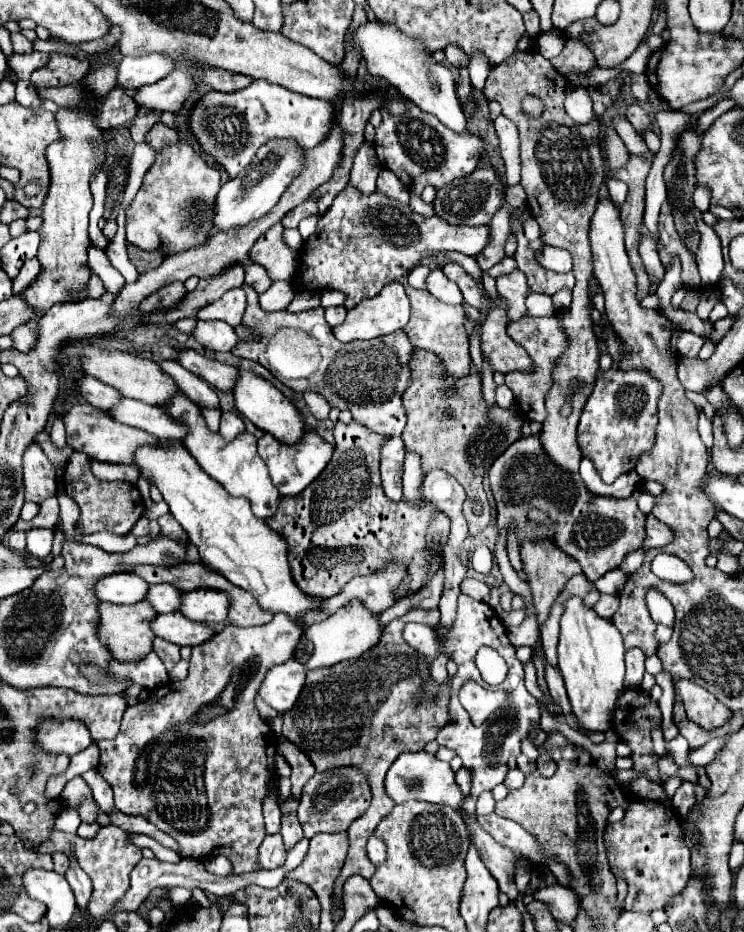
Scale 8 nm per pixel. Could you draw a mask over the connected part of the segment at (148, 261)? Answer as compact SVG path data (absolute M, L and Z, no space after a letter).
M128 244L128 256L132 258L132 262L136 264L136 268L138 268L140 272L152 270L152 268L160 266L162 260L164 260L164 258L160 256L160 252L144 252L144 250L140 250L140 248L132 246L132 244Z

